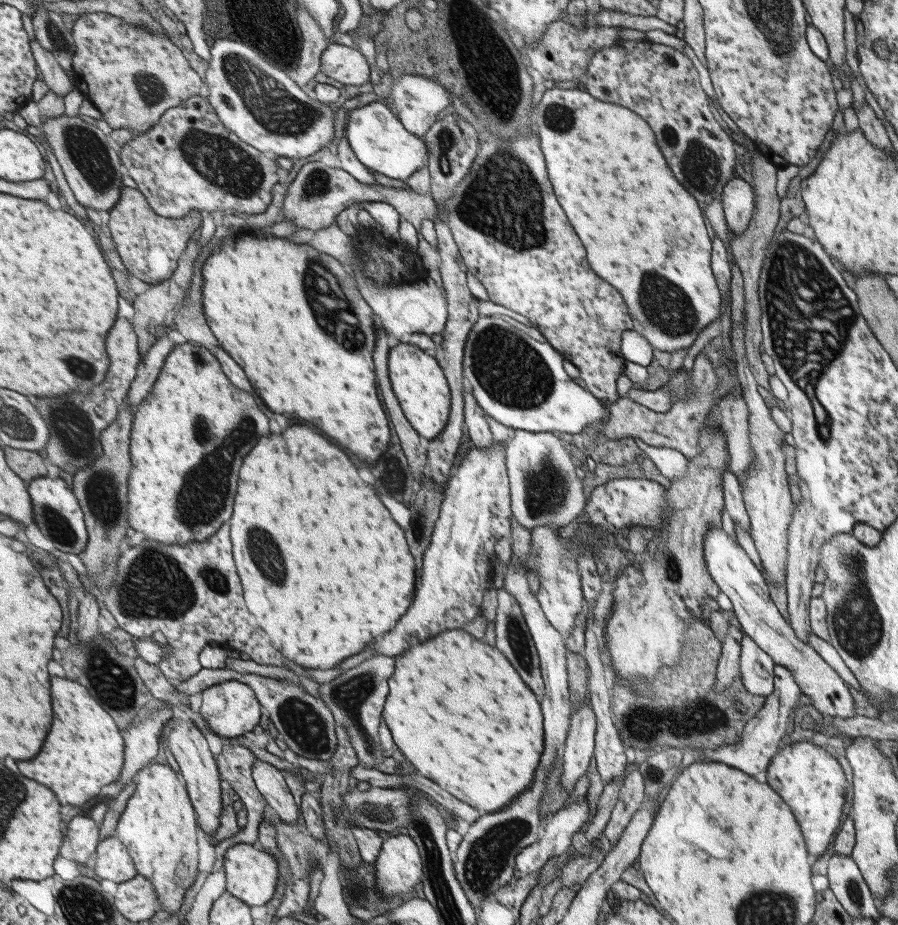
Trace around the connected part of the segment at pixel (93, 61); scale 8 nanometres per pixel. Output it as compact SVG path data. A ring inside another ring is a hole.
M105 12L79 14L72 32L76 44L73 71L75 88L103 114L102 118L111 129L128 129L134 136L148 132L162 120L163 113L197 96L204 86L201 76L183 56L183 49L175 46L167 34L149 32L145 26L127 24L123 18Z

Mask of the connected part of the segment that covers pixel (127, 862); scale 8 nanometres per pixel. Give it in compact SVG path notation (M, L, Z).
M116 836L101 840L96 853L96 865L93 869L101 879L120 883L139 875L129 848Z

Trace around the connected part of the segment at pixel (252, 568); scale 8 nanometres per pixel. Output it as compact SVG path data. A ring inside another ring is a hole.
M291 426L283 434L273 434L261 438L259 444L243 462L239 478L239 494L235 500L235 518L231 518L230 540L235 552L235 562L239 562L239 576L243 578L243 590L247 590L247 608L256 617L259 626L269 634L271 644L283 656L287 656L299 666L313 670L329 670L359 654L363 646L395 626L395 620L407 610L413 598L413 558L407 550L403 530L391 520L383 504L375 498L373 488L359 480L351 458L335 444L331 444L319 430L309 426Z

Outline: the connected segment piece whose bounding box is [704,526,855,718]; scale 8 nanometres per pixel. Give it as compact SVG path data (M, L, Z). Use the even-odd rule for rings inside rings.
M721 526L711 528L706 533L704 555L707 573L711 574L711 580L718 590L729 598L733 607L732 612L741 630L773 660L775 665L783 666L791 672L795 685L811 700L811 706L821 715L827 714L837 718L855 715L852 690L809 644L803 644L803 641L793 634L789 624L773 606L773 600L769 600L768 587L763 582L763 576L759 574L759 570L755 570L745 552L735 544L735 540L731 540Z

